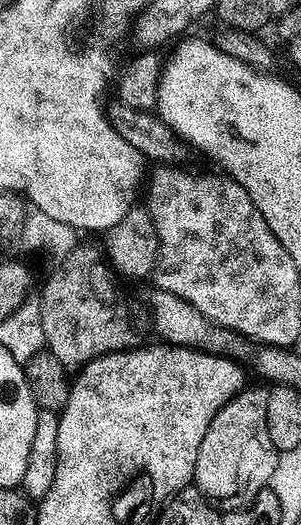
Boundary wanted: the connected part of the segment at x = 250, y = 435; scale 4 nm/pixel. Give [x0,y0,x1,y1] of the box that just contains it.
[193,386,280,508]

